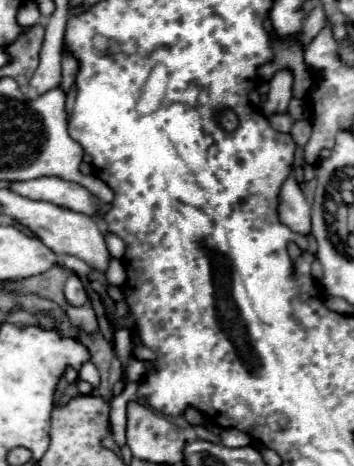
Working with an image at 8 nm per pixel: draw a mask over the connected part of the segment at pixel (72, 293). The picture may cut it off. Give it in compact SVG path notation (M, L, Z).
M74 274L68 278L66 286L64 286L64 298L70 306L84 306L88 302L88 294L84 284L80 282L80 278Z

